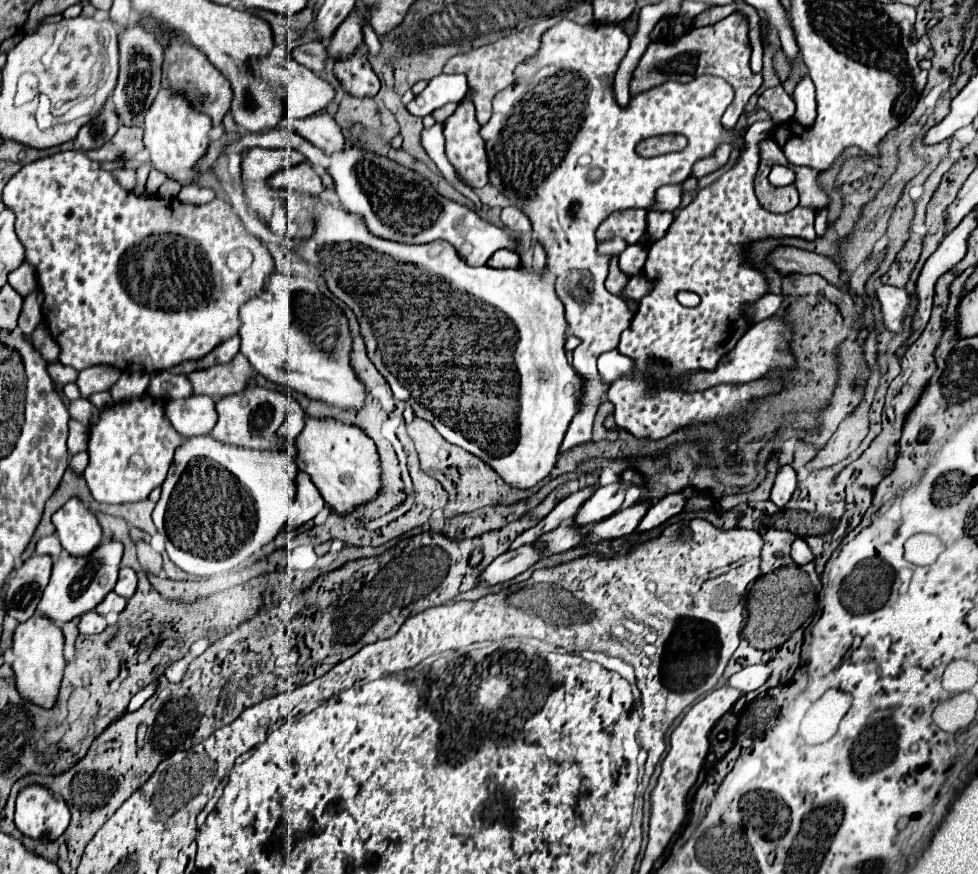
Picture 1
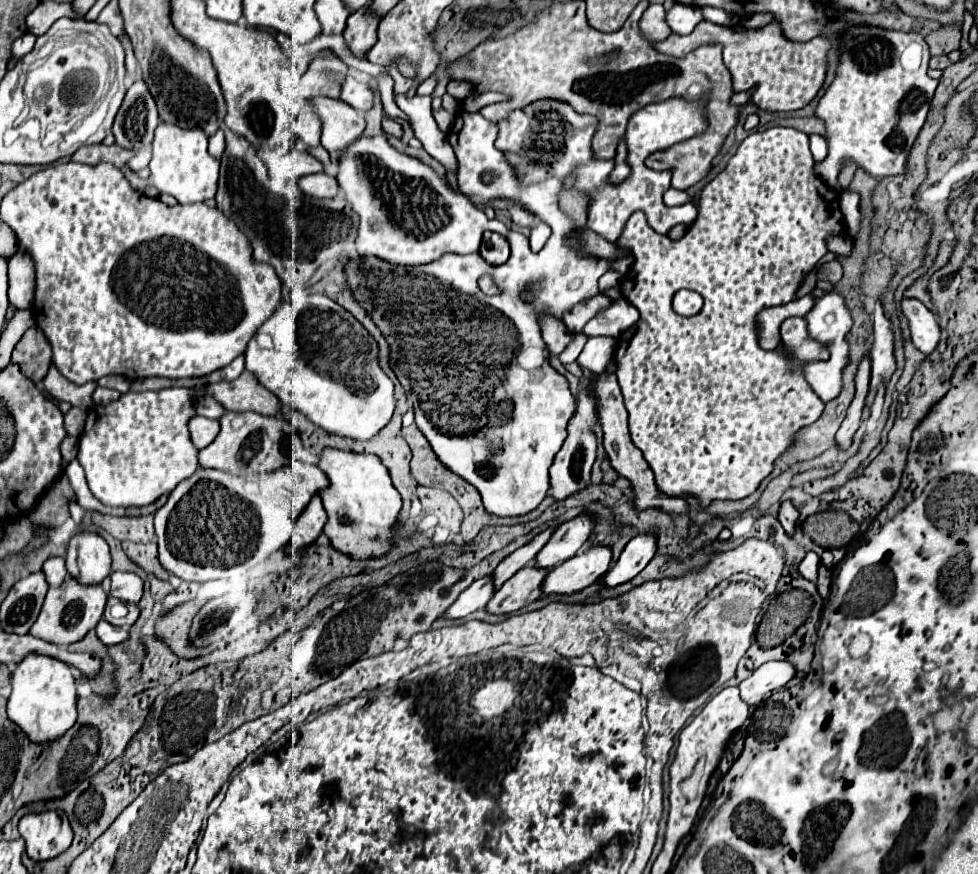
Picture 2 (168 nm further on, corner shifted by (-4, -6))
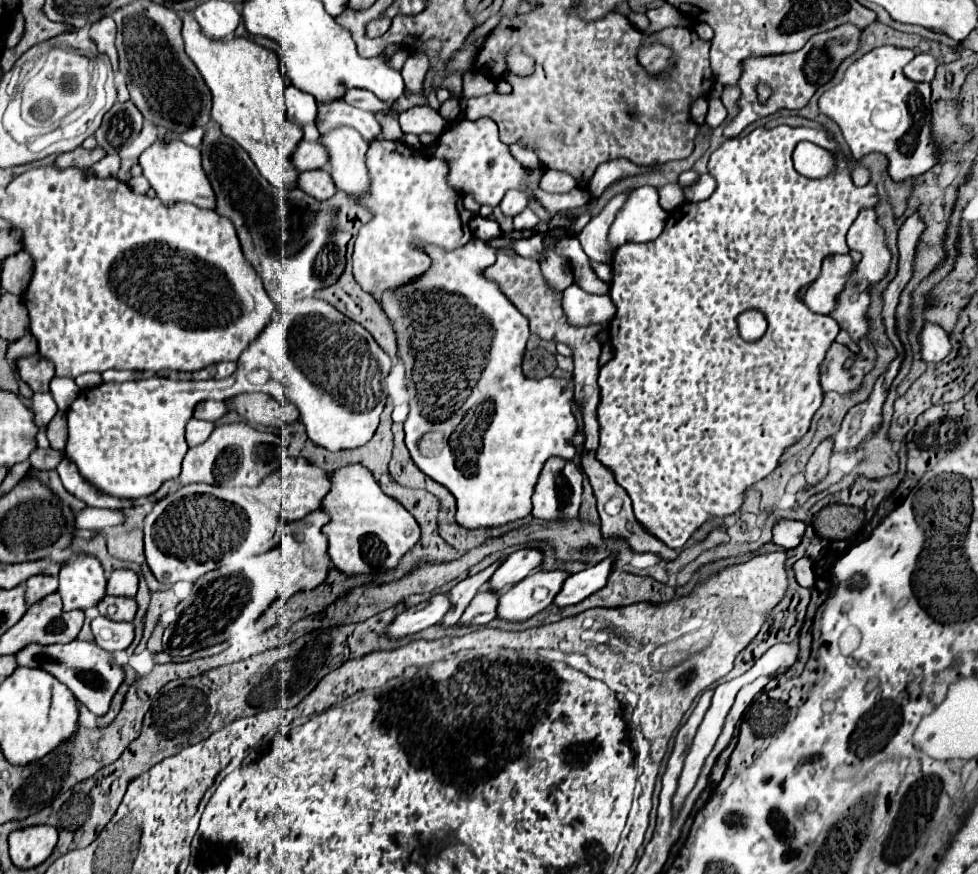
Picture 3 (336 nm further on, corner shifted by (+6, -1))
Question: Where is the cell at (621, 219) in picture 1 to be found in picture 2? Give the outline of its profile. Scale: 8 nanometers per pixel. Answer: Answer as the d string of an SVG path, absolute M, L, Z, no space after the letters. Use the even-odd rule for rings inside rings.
M774 126L774 128L768 128L764 132L754 132L738 146L738 150L730 158L726 170L720 172L714 178L714 182L710 182L702 190L700 204L698 204L698 218L694 220L692 226L688 226L686 236L682 240L662 240L662 236L648 226L642 212L636 212L626 220L626 226L620 234L620 238L616 240L618 246L624 246L634 254L634 264L630 268L632 276L634 276L634 286L620 286L620 292L626 300L630 300L640 310L640 320L634 326L634 336L630 338L630 342L620 342L618 344L618 352L616 352L618 370L616 370L616 376L618 376L618 384L620 384L624 404L626 404L626 410L628 410L628 424L630 424L632 442L642 450L646 462L650 464L650 468L654 472L656 484L664 494L680 496L682 492L688 492L688 494L698 496L704 506L710 504L716 498L720 498L720 500L738 500L738 498L744 498L744 496L752 494L760 486L760 482L772 472L774 460L792 444L796 430L816 422L820 418L822 410L824 410L824 402L812 392L812 388L808 386L808 382L804 380L802 370L800 370L800 364L804 364L808 360L826 360L828 358L826 348L808 338L806 320L803 317L790 317L780 327L781 340L784 340L786 352L792 352L796 356L798 366L792 366L786 360L786 352L766 352L766 350L760 348L758 322L756 322L758 312L762 312L764 308L776 306L776 304L786 304L794 298L794 292L796 292L800 280L828 252L826 250L826 236L844 230L844 218L842 218L842 212L838 210L838 192L834 188L830 188L826 182L822 182L812 172L812 166L814 166L814 158L810 154L808 136L804 132L798 132L794 128L782 128L782 126ZM682 288L694 290L704 298L704 308L696 316L682 318L676 312L672 312L672 306L670 306L672 296Z

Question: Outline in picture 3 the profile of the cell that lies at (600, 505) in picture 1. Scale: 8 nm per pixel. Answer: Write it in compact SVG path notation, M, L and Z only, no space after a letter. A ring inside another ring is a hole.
M520 549L514 551L510 557L506 557L500 567L494 571L494 575L488 579L488 589L494 593L500 593L502 589L512 587L514 583L522 581L530 571L538 569L542 561L542 553L538 549Z

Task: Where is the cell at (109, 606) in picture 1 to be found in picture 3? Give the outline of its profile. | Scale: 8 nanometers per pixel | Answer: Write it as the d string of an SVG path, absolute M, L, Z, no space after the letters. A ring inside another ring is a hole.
M104 597L104 601L98 605L98 611L100 611L100 615L104 615L112 621L132 621L138 611L138 605L134 599L126 599L126 597ZM110 605L118 607L114 615L108 615L108 611L106 611Z

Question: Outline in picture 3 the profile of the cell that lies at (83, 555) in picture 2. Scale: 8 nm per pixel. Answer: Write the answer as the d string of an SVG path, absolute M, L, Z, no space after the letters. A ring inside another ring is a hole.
M76 555L64 563L60 571L58 593L64 601L64 611L90 609L106 595L106 577L100 561L92 555Z

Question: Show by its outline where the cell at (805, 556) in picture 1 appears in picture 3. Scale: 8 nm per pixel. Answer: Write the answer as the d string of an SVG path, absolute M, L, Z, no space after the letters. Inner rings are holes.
M802 557L796 561L794 565L794 571L796 571L796 581L800 587L812 587L814 585L814 567L812 567L812 561L808 557Z

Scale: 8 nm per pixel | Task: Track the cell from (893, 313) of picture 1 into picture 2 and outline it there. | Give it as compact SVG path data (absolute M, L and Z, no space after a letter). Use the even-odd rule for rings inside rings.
M904 298L900 302L900 310L910 324L910 334L912 334L914 346L920 352L930 354L940 340L940 326L938 326L936 316L922 302L918 302L914 298Z

